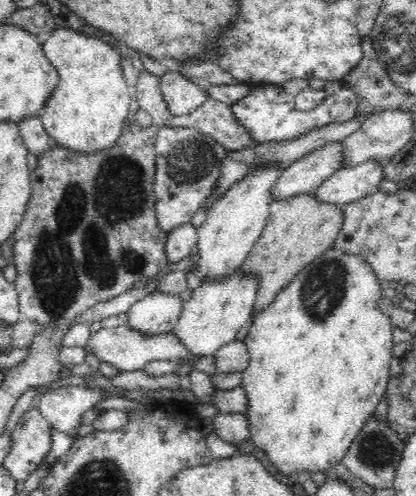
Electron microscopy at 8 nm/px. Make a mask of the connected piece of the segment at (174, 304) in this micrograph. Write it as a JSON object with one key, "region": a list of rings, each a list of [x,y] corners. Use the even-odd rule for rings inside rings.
{"region":[[[153,290],[127,310],[128,325],[145,334],[171,332],[181,317],[183,306],[179,294]]]}

